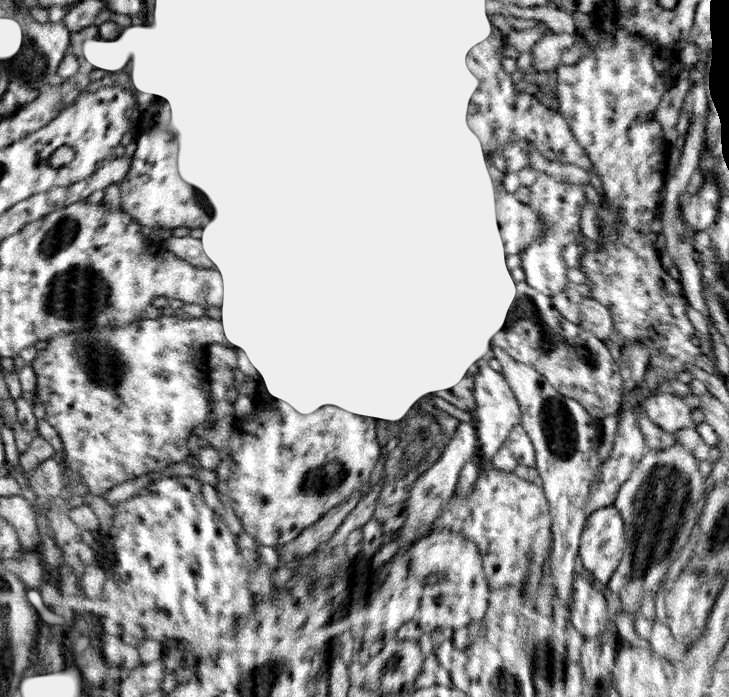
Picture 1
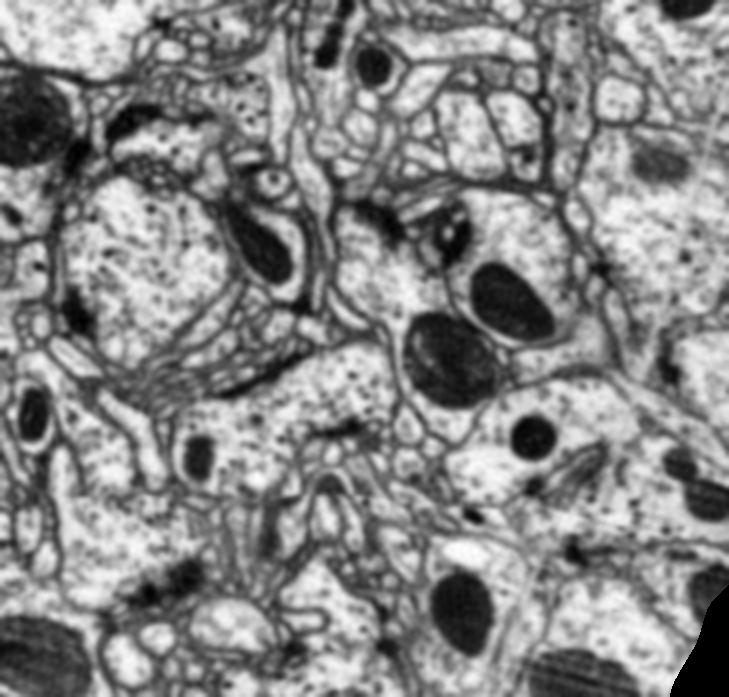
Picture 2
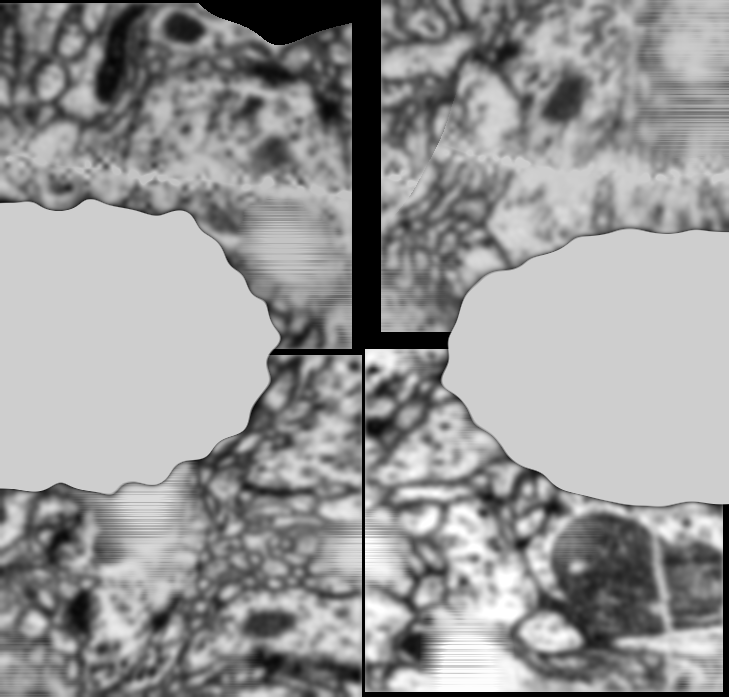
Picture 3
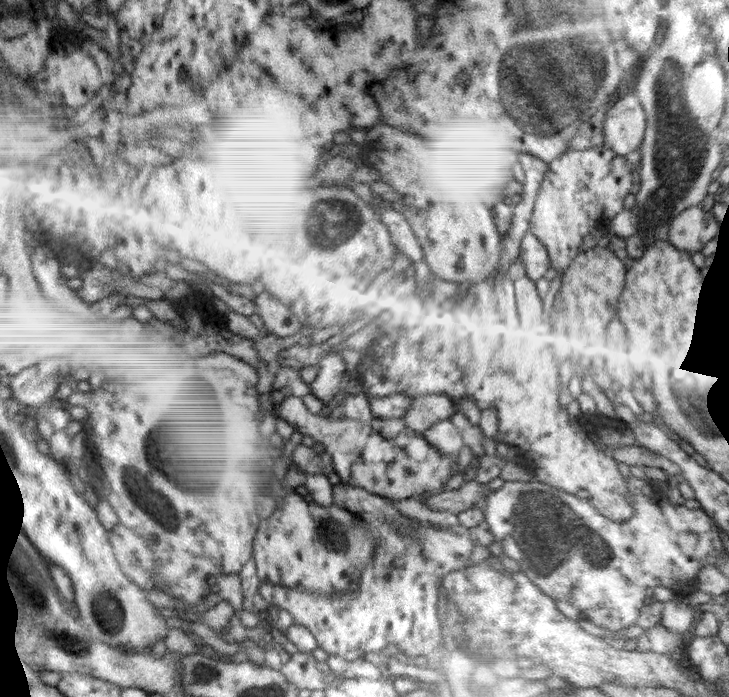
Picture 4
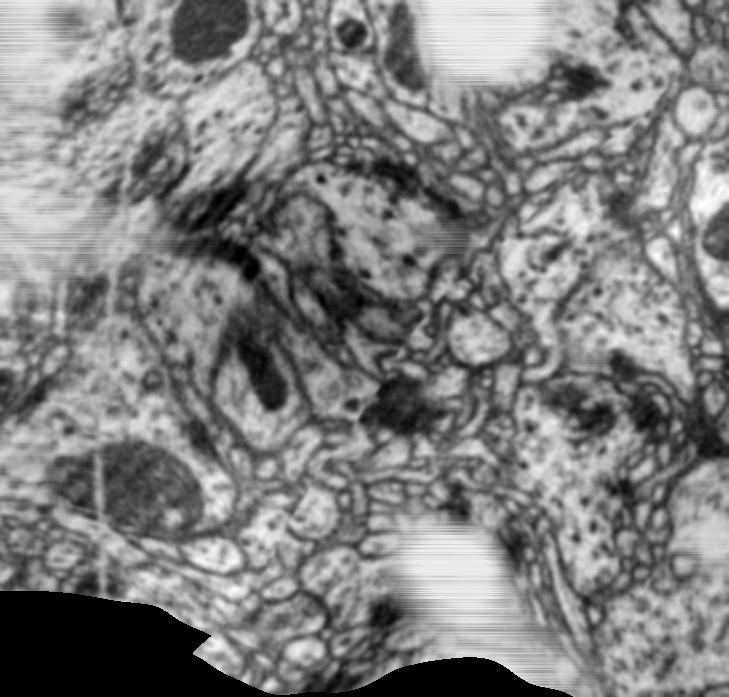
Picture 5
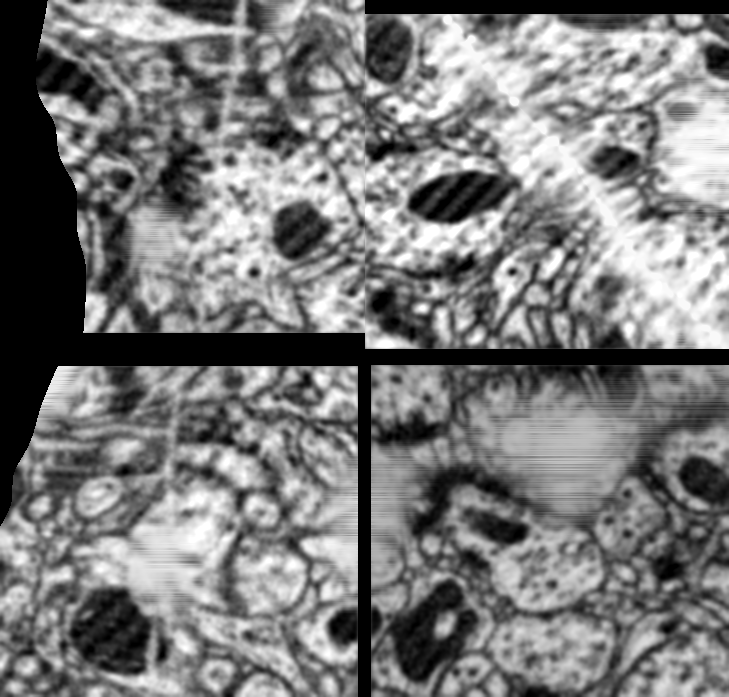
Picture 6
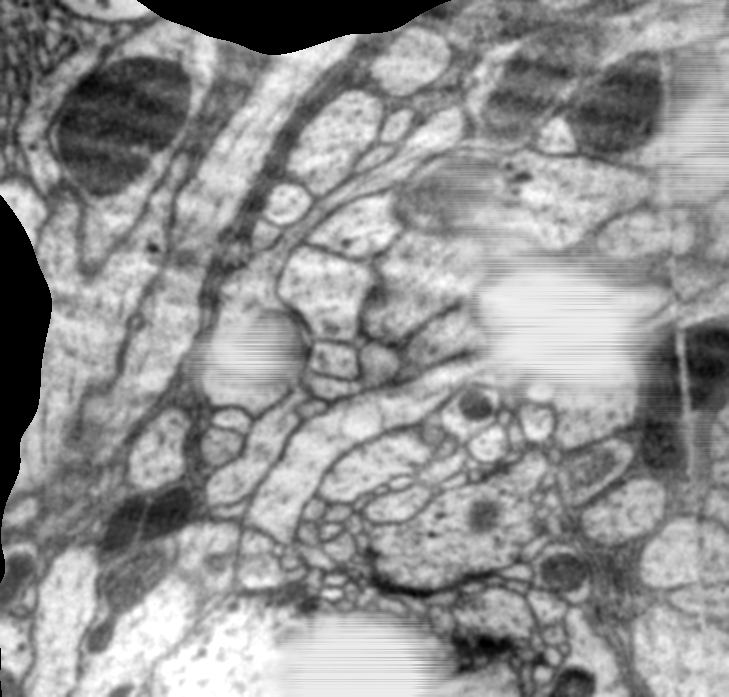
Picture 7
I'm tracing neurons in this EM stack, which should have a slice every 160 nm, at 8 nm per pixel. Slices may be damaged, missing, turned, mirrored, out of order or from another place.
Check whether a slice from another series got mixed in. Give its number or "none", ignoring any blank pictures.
7

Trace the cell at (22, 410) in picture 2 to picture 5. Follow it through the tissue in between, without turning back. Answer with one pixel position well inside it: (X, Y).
(696, 109)

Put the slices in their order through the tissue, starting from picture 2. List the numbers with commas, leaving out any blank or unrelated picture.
2, 5, 3, 4, 1, 6

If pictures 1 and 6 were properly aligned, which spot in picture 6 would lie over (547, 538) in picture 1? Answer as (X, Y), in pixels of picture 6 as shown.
(246, 632)

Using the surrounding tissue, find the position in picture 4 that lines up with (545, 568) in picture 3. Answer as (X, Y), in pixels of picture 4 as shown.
(564, 140)

